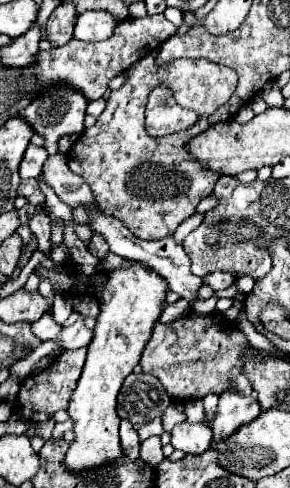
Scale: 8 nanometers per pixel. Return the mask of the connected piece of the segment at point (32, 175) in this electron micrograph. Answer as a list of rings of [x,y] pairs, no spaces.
[[[30,145],[24,153],[24,159],[20,163],[20,177],[22,179],[36,179],[42,171],[42,163],[46,161],[48,153],[44,147],[36,147],[36,145]]]

